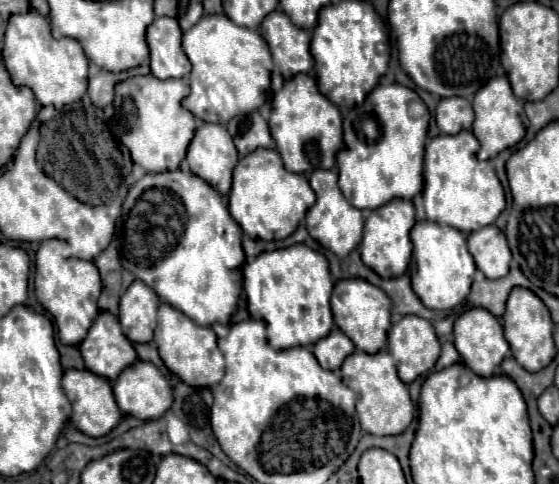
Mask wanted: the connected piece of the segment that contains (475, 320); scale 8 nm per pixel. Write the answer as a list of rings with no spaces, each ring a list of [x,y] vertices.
[[[473,307],[455,319],[453,343],[461,355],[461,361],[469,369],[473,369],[473,373],[477,373],[481,377],[493,375],[495,369],[499,367],[499,363],[509,355],[509,343],[503,337],[501,321],[497,317],[493,317],[487,309],[481,309],[481,307]]]

